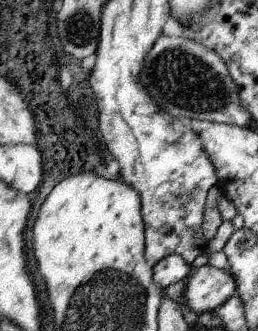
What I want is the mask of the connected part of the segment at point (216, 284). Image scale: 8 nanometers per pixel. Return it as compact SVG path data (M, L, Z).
M202 265L190 269L188 289L184 289L184 303L196 315L204 311L214 311L218 305L224 305L236 293L236 283L232 273Z

